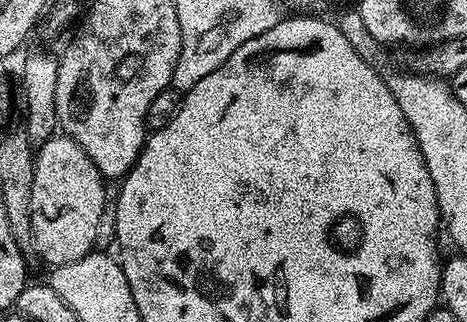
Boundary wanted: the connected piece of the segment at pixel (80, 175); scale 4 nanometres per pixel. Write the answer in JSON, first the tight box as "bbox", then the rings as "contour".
{"bbox":[30,134,106,268],"contour":[[[53,134],[39,145],[34,159],[34,186],[30,194],[34,252],[52,268],[78,262],[78,258],[97,247],[96,235],[104,220],[106,177],[94,166],[90,154],[63,134]]]}

